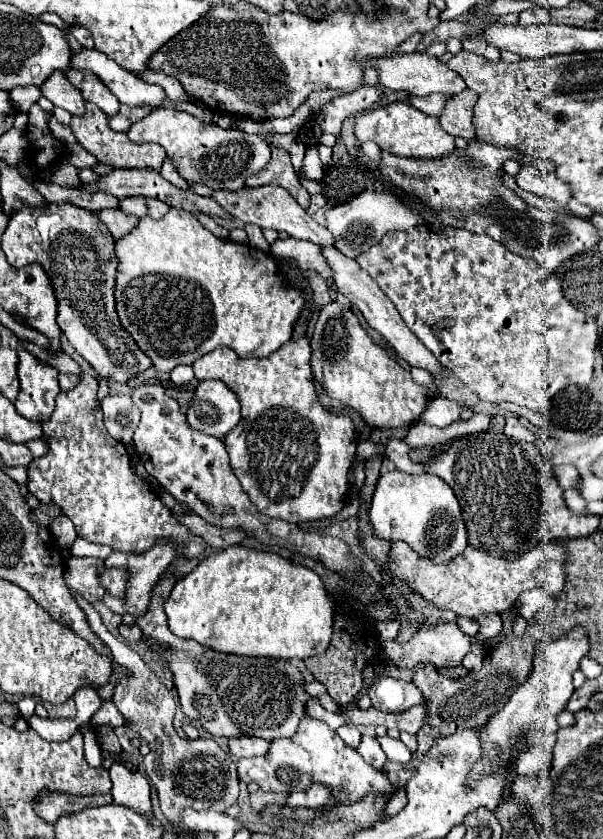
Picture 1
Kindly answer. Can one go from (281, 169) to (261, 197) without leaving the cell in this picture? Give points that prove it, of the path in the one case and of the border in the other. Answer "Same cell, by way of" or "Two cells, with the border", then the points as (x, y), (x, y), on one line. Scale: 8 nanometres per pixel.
Two cells, with the border (246, 187), (281, 186), (283, 189), (286, 189), (286, 192), (289, 192), (289, 195), (296, 200), (302, 209), (307, 211)

